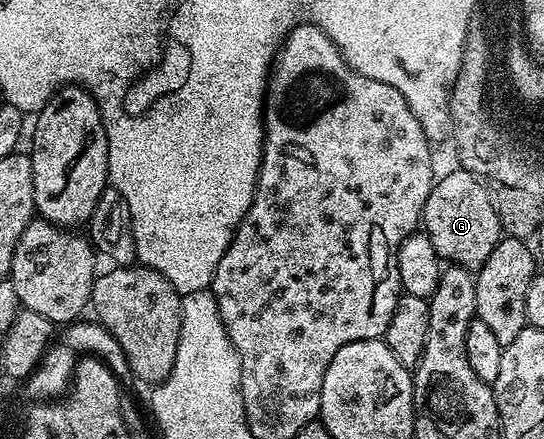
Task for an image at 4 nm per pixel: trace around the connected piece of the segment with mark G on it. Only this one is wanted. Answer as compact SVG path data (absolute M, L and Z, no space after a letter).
M459 166L454 170L443 176L441 173L435 179L424 202L421 227L443 261L477 270L488 262L488 254L496 250L498 241L502 239L502 224L487 185Z

